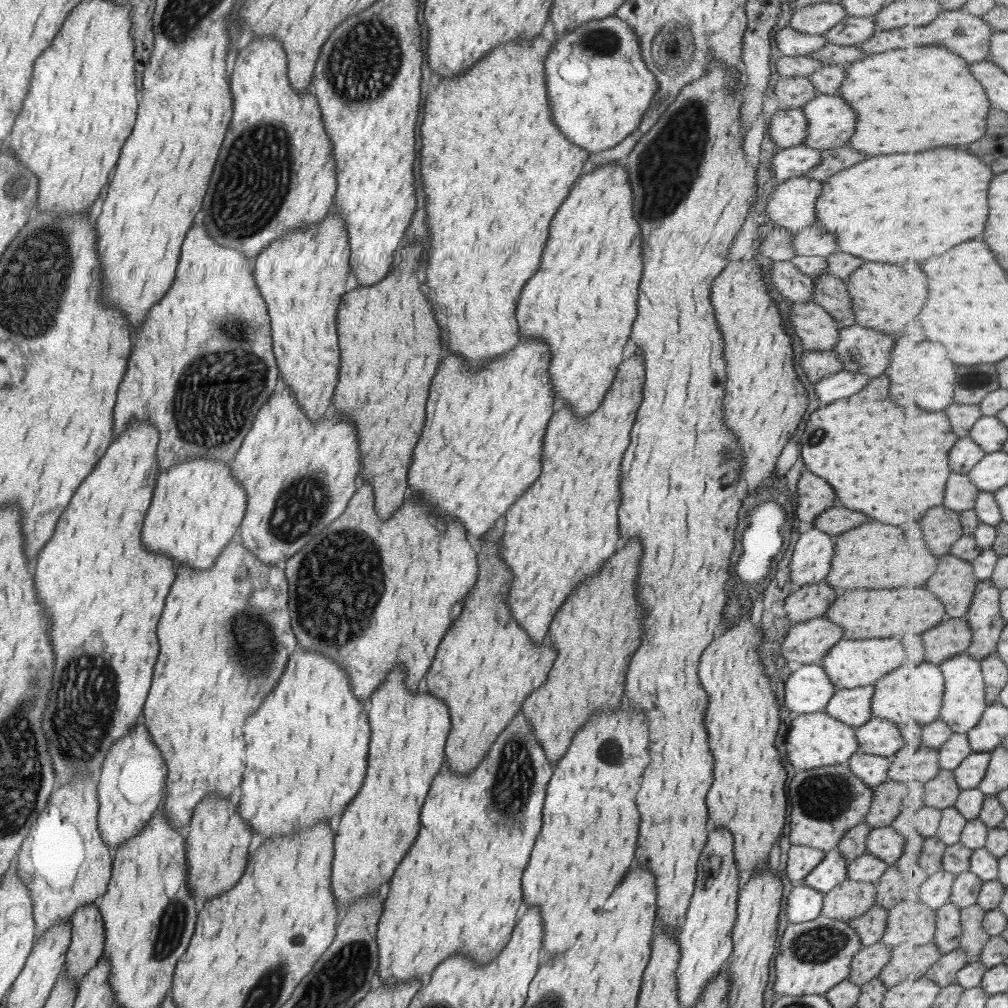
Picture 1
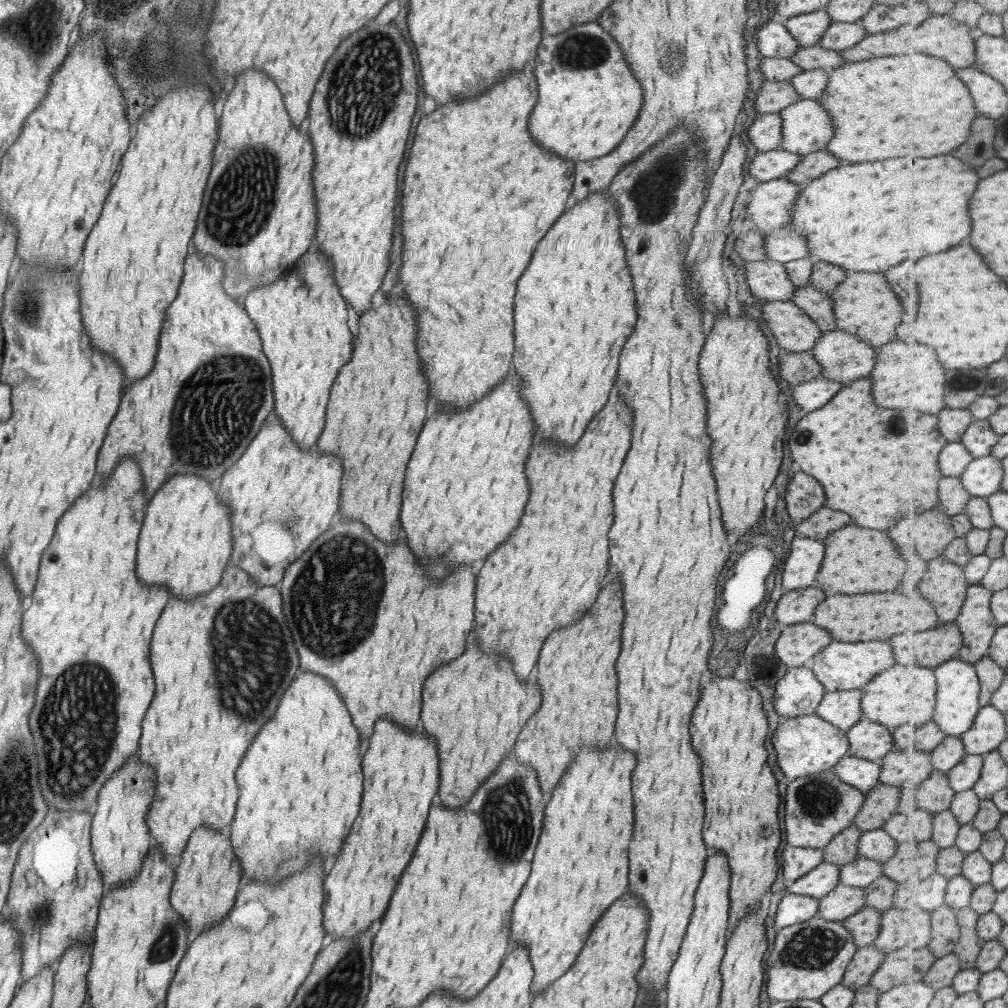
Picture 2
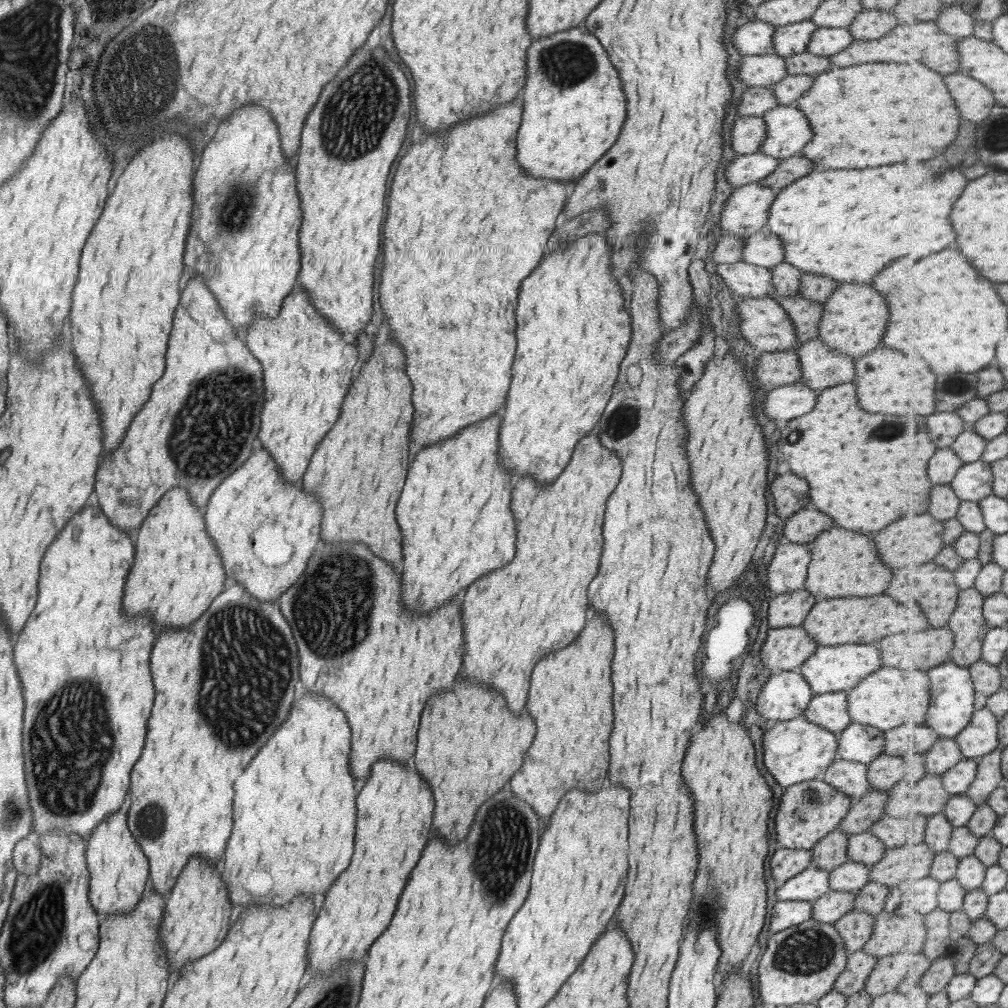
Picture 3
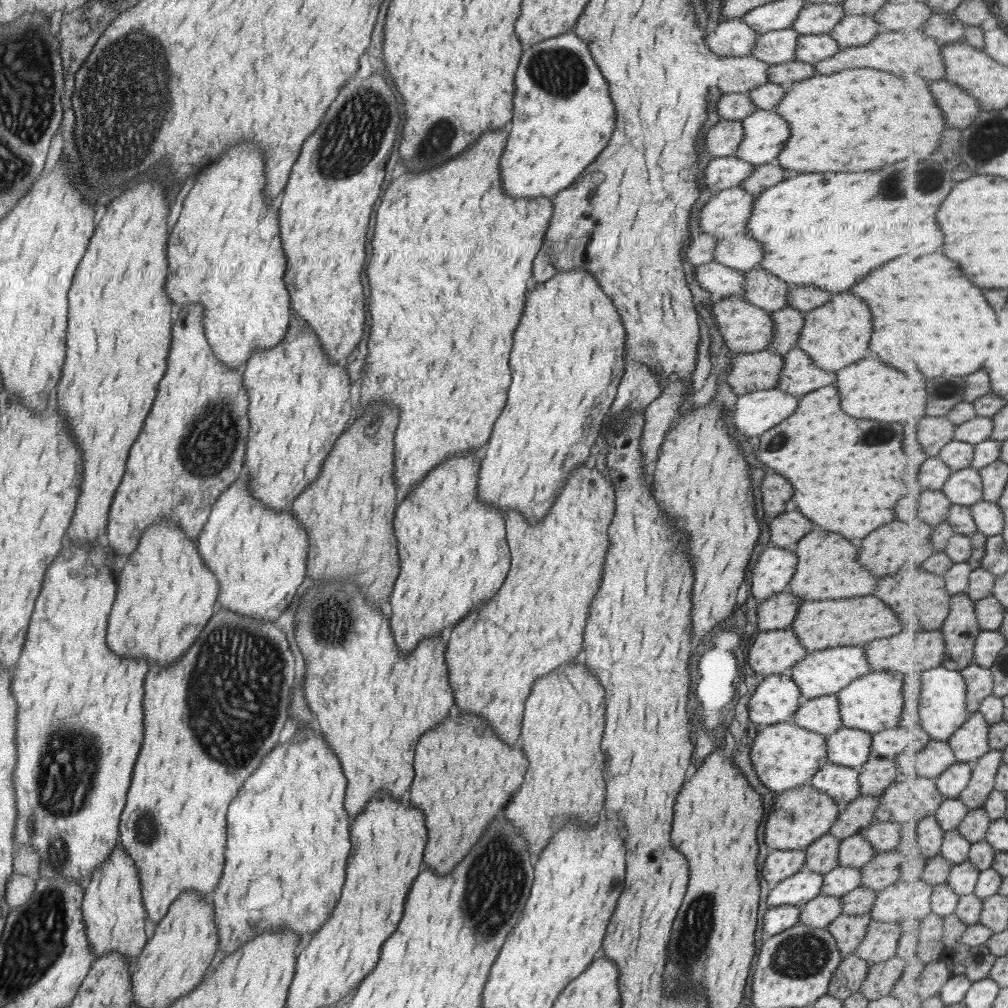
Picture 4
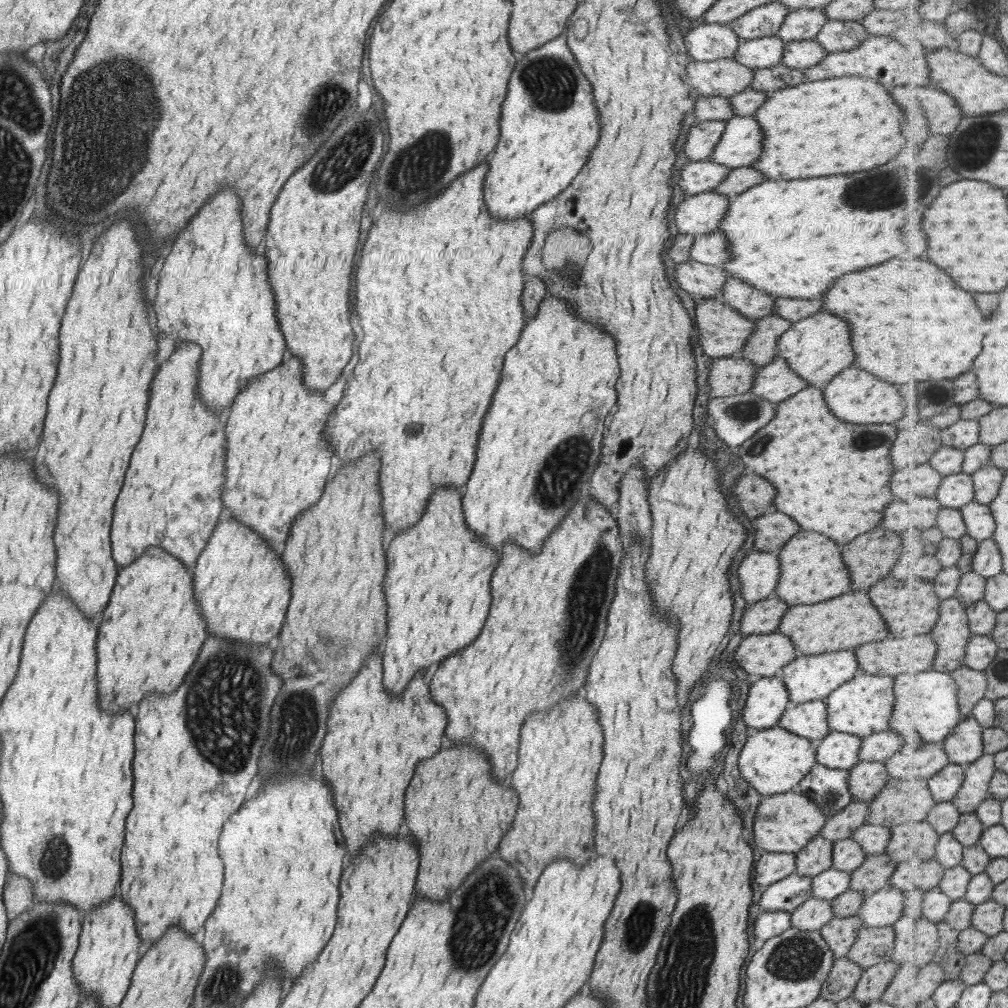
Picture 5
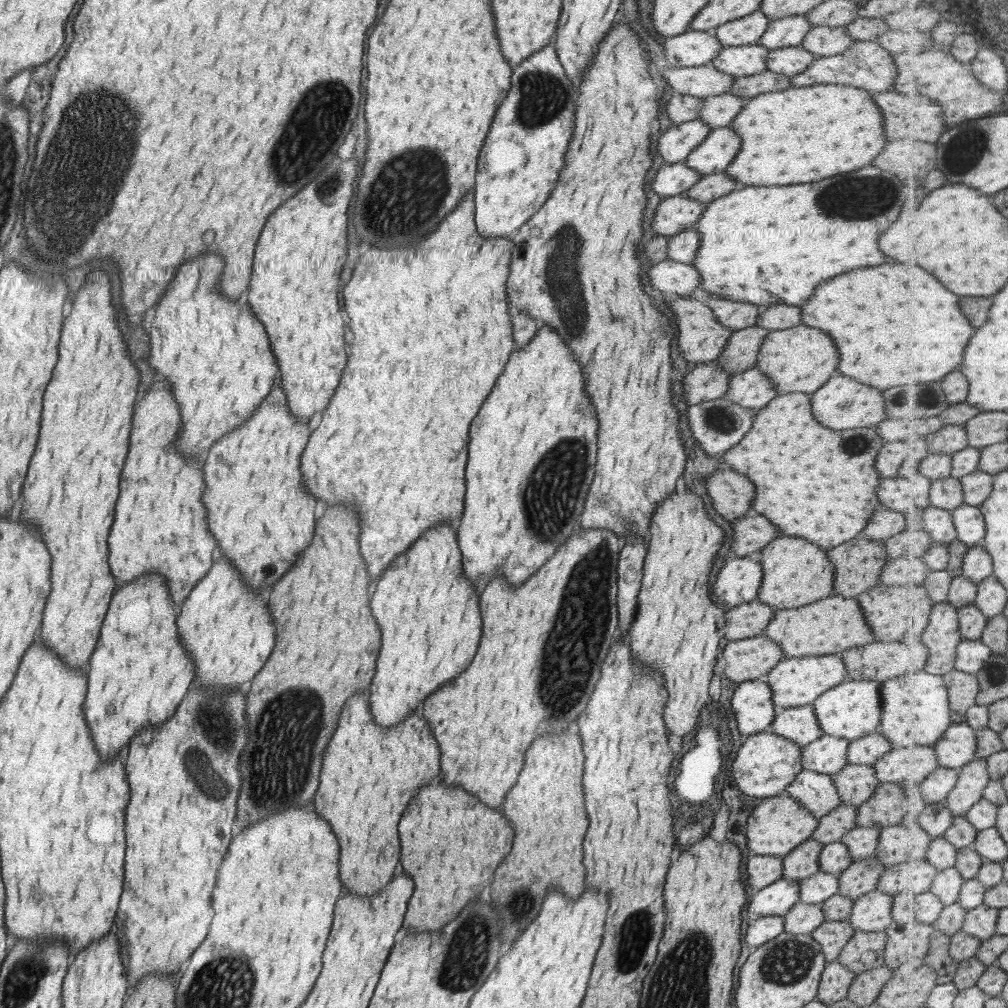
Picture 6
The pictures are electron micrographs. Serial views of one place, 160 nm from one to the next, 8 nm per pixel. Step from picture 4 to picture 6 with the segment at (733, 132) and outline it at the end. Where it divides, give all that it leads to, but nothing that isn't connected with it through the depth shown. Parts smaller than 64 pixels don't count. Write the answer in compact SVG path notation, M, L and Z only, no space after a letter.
M698 119L671 125L659 134L655 142L656 155L661 158L663 165L683 162L705 140L709 130L711 128Z

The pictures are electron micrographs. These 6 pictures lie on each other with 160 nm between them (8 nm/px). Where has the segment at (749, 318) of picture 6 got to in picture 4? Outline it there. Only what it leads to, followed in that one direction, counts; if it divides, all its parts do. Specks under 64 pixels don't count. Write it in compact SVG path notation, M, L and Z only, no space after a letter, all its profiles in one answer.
M762 268L744 271L743 292L740 297L769 313L787 305L789 284Z

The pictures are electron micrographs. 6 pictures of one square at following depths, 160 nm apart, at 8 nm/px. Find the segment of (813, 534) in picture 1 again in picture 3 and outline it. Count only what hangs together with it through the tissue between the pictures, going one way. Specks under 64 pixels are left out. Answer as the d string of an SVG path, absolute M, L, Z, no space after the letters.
M781 542L765 568L765 584L775 595L786 594L803 586L805 568L809 564L809 548L793 542Z

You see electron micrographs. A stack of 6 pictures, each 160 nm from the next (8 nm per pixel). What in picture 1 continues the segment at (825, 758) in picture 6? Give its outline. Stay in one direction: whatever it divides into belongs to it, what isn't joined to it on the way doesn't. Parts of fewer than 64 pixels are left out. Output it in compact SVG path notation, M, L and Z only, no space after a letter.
M871 717L865 724L854 728L858 749L875 756L893 756L902 752L899 726L887 719Z

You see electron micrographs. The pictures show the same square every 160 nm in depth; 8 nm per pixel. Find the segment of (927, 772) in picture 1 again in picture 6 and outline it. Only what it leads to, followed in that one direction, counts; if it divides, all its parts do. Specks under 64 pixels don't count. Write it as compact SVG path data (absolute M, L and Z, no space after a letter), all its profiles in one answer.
M847 763L830 777L841 804L854 807L865 802L880 784L871 765Z

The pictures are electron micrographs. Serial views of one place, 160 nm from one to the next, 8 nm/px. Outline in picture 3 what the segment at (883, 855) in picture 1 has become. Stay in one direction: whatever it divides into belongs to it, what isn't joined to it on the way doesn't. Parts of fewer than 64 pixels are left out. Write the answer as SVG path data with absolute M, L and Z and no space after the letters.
M868 831L857 835L848 835L847 860L865 866L876 864L883 858L885 848L877 836Z

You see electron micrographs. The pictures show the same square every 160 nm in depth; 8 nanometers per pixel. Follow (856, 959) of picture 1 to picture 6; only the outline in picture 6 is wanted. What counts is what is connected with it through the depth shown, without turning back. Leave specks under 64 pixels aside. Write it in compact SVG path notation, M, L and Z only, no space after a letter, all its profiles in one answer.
M825 963L817 987L816 1000L825 1005L839 1002L846 998L848 986L855 973L845 969L840 963Z

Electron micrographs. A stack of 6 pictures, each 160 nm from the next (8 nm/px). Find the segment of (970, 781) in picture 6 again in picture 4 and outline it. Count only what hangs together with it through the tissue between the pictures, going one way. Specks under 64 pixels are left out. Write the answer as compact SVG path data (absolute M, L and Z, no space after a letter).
M992 750L973 763L975 767L970 785L960 796L971 810L986 806L996 789L996 778L1003 763L1004 750Z

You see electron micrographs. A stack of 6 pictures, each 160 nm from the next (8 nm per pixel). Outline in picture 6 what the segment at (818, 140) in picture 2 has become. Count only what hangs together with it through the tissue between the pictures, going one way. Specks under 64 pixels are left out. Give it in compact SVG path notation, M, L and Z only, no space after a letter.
M730 125L711 129L705 140L687 155L683 163L698 174L721 173L741 146L739 138Z

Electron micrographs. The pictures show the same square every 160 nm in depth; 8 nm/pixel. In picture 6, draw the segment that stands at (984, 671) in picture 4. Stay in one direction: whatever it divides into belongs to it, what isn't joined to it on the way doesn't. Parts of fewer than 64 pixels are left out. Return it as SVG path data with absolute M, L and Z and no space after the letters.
M955 669L944 675L950 690L950 703L955 723L968 722L968 710L978 703L978 694L982 690L978 675Z

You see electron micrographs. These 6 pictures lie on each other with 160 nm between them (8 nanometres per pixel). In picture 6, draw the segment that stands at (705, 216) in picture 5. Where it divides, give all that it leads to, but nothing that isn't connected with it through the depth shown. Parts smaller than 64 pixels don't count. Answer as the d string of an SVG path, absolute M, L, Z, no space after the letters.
M683 194L662 197L655 206L649 228L655 234L668 237L685 229L693 229L706 203L687 198Z

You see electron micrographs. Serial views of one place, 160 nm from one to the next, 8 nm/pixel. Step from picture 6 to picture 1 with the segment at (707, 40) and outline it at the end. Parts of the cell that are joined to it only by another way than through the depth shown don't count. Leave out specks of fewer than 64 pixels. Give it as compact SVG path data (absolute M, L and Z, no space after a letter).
M789 26L776 31L773 40L781 55L789 57L807 55L827 43L823 33L805 34L797 32Z

